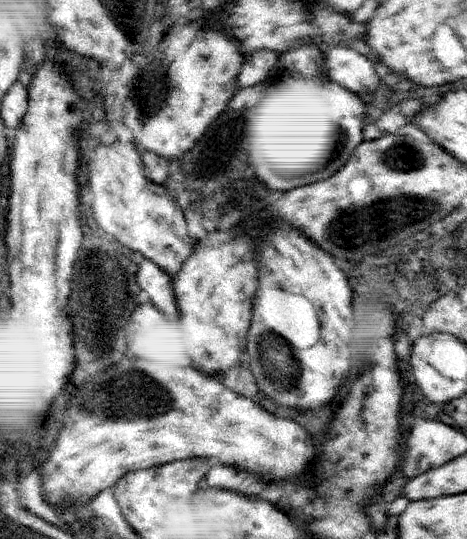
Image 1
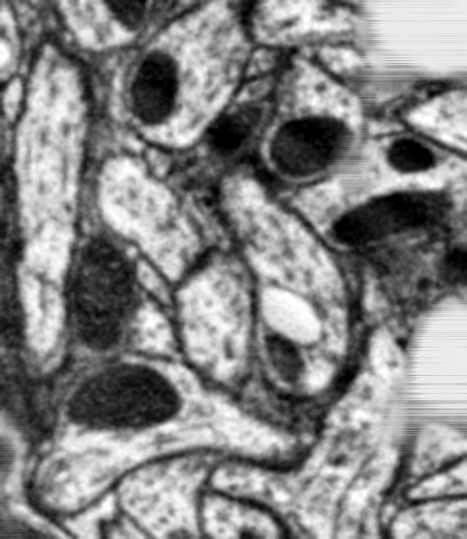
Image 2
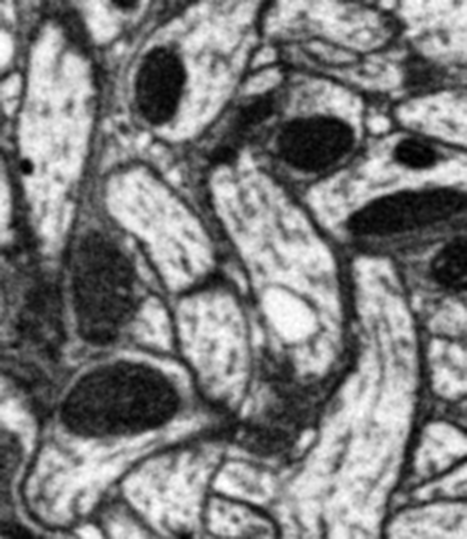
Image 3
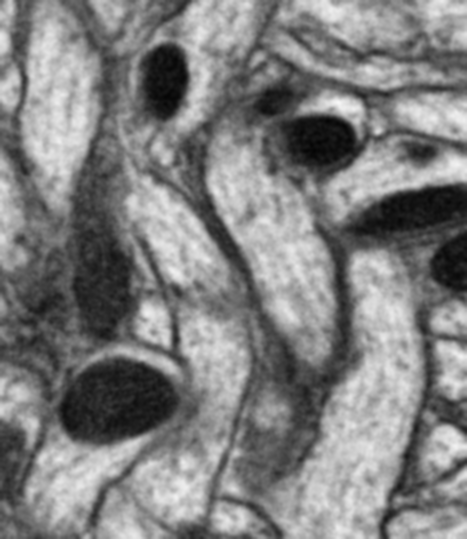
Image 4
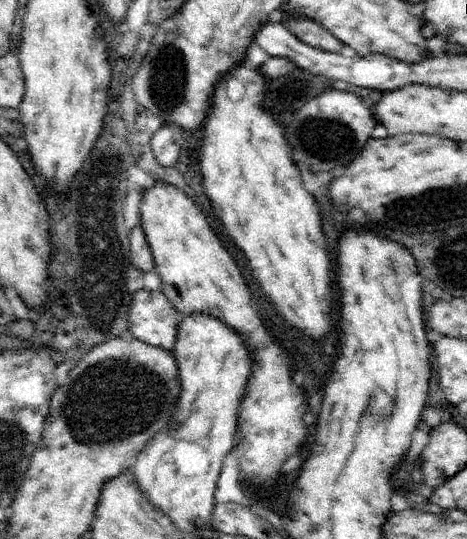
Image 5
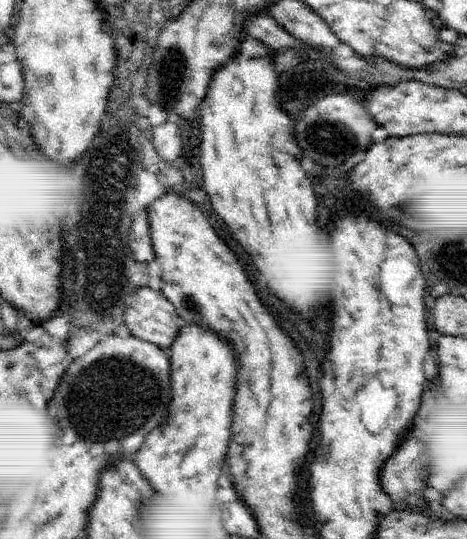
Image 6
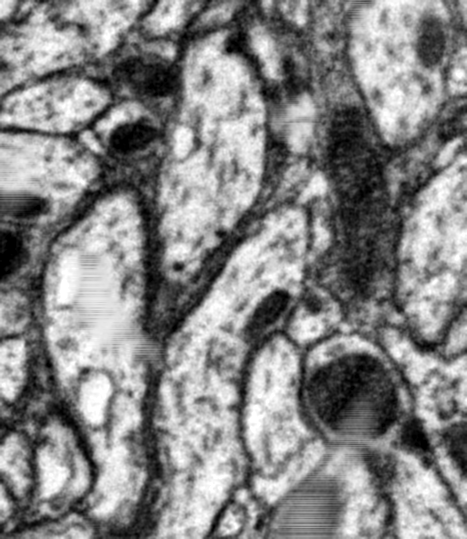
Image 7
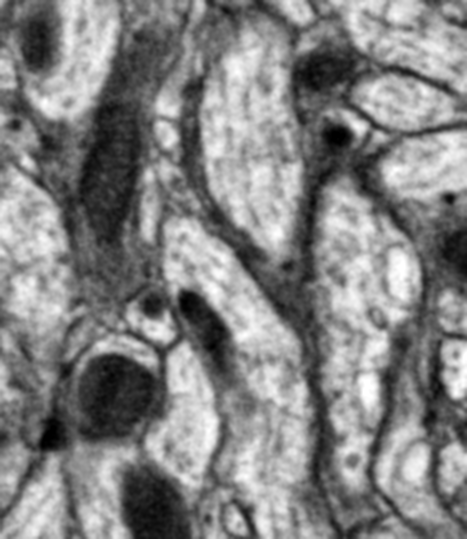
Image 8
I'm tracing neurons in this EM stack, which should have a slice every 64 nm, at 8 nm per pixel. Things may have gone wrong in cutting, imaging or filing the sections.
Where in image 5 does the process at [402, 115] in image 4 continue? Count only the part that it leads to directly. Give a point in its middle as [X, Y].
[412, 110]

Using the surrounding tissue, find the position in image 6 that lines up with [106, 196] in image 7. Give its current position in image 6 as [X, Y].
[360, 196]

